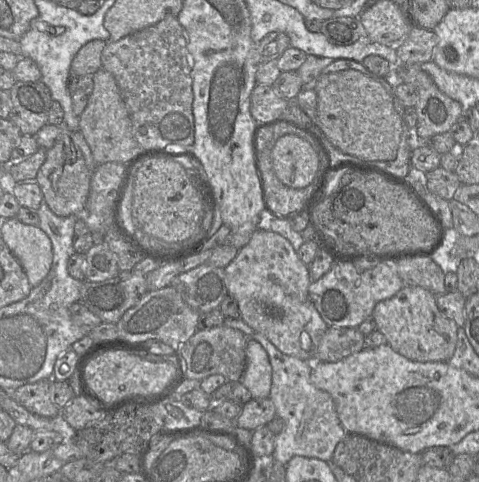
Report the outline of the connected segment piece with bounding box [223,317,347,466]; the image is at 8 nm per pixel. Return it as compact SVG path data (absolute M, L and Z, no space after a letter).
M240 317L225 318L223 325L242 331L257 341L268 354L272 368L269 398L275 406L276 415L284 421L282 431L275 436L272 458L285 466L294 456L331 462L336 445L347 432L339 421L331 395L316 388L310 381L312 361L282 353L265 336L254 331Z

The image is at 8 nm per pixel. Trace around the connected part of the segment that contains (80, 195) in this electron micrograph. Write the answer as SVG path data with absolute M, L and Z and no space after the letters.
M62 121L55 144L46 151L46 158L37 172L38 183L51 211L57 216L83 215L90 192L92 171L87 167L79 147L73 141L73 132Z

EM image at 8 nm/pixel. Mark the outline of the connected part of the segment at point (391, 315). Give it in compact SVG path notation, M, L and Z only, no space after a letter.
M404 285L391 298L378 302L372 317L391 348L409 360L448 362L454 354L458 325L439 310L436 295L422 287Z

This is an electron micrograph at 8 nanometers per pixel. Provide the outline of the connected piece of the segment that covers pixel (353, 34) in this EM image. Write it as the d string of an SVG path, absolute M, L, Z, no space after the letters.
M332 17L322 22L320 32L330 43L348 46L364 36L364 27L359 17Z

